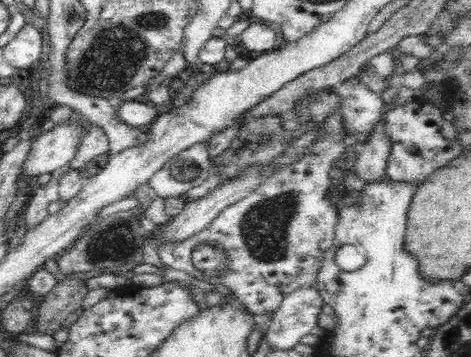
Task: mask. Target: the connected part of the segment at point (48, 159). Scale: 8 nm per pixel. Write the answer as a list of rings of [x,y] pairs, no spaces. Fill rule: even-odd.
[[[55,125],[51,131],[41,132],[35,137],[28,157],[22,163],[19,182],[21,187],[35,176],[52,174],[59,167],[64,167],[80,145],[80,130],[75,125]]]

